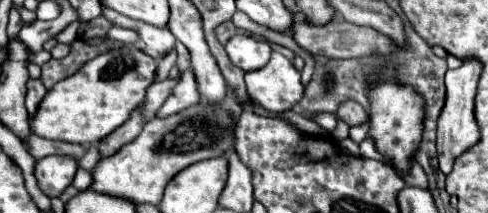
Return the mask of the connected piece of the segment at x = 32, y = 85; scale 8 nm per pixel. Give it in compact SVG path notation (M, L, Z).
M29 80L29 82L27 82L25 106L27 106L29 118L35 116L35 110L39 108L39 102L45 98L45 94L47 94L47 90L45 90L45 86L41 84L41 80Z

